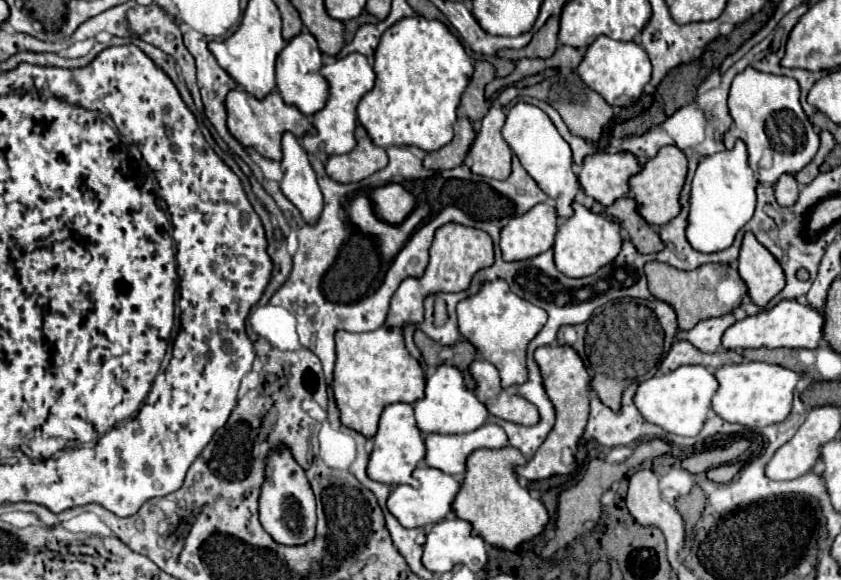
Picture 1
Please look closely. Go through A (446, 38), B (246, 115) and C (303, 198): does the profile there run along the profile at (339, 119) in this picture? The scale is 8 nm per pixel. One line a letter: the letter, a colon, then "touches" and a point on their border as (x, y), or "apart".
A: touches (366, 92)
B: touches (313, 126)
C: touches (303, 148)

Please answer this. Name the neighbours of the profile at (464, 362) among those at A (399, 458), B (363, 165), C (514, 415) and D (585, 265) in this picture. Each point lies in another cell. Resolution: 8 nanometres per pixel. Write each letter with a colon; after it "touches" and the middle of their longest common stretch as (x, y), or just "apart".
A: apart
B: apart
C: touches (473, 375)
D: apart

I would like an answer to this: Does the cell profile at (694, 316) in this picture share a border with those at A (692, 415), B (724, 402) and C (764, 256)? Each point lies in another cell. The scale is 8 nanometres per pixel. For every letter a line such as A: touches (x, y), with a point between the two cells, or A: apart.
A: apart
B: apart
C: touches (741, 277)

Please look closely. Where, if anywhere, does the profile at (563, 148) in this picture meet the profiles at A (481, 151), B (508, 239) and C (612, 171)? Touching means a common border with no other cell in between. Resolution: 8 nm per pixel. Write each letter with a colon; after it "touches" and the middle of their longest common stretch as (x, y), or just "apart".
A: touches (502, 134)
B: touches (555, 209)
C: touches (578, 180)

